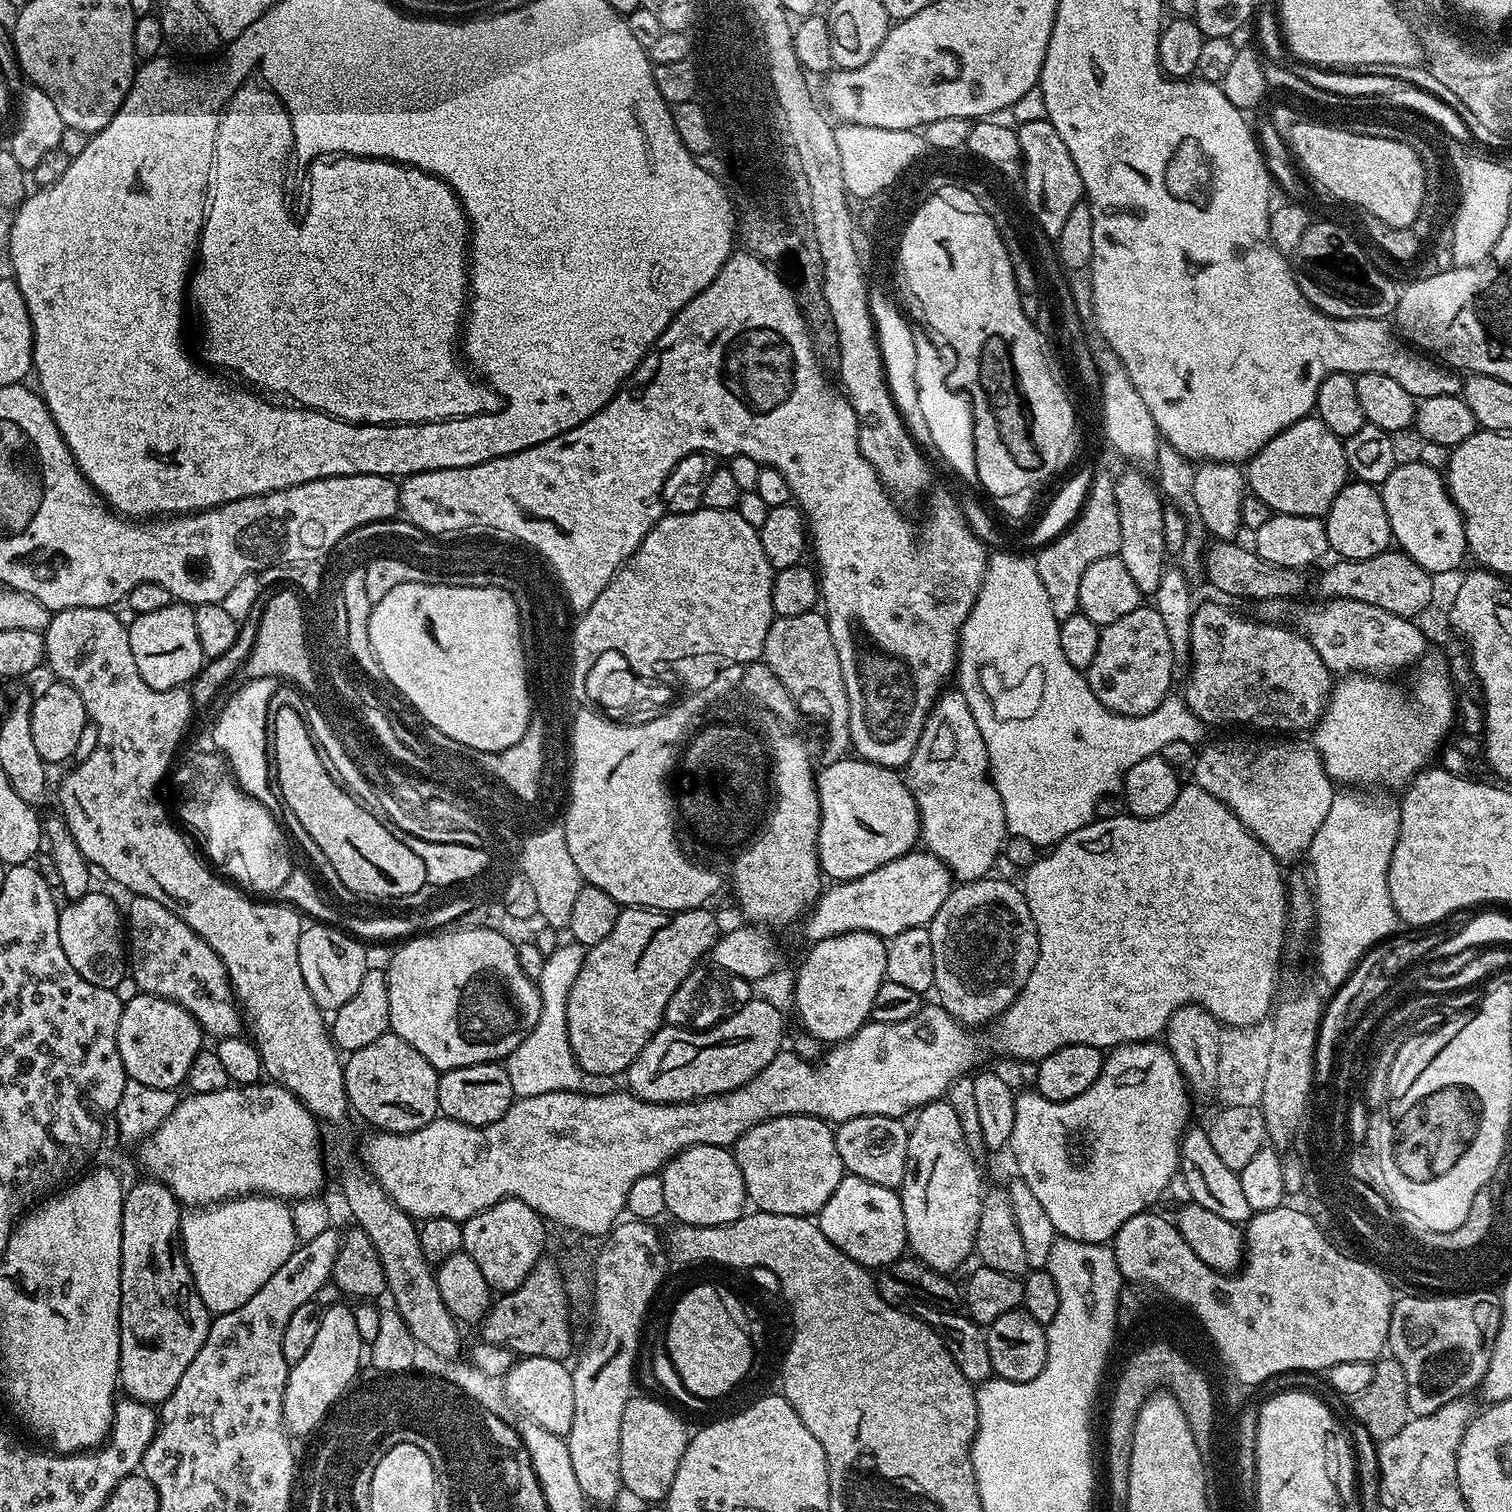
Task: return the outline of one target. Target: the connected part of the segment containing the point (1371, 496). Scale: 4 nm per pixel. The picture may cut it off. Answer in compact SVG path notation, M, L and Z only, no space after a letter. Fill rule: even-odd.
M1353 479L1334 498L1328 515L1323 517L1326 526L1328 547L1341 560L1365 560L1374 554L1389 551L1393 543L1390 518L1386 518L1386 506L1382 506L1380 489L1375 484L1367 484Z

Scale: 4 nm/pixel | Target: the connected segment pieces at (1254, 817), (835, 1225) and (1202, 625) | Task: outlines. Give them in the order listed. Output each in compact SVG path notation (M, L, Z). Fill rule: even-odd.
M1236 736L1233 740L1205 743L1195 753L1190 772L1196 775L1193 776L1195 784L1206 790L1206 794L1214 794L1214 798L1223 802L1242 822L1245 830L1250 832L1255 840L1262 842L1266 850L1270 850L1274 859L1281 862L1296 860L1299 856L1301 859L1307 853L1318 826L1322 826L1326 813L1330 811L1330 802L1336 797L1337 789L1324 768L1324 759L1318 754L1315 744L1307 739L1260 739L1264 740L1243 740Z
M845 1174L838 1182L838 1190L834 1190L826 1206L822 1206L818 1223L822 1234L826 1234L842 1254L869 1270L882 1270L901 1259L908 1248L906 1218L902 1214L899 1191L866 1182L866 1178Z
M1204 604L1192 613L1189 650L1192 669L1188 672L1182 699L1205 726L1241 724L1244 728L1261 728L1264 734L1292 734L1295 728L1315 729L1328 707L1328 697L1332 694L1334 683L1333 673L1299 631L1291 632L1280 624L1259 624L1220 604Z

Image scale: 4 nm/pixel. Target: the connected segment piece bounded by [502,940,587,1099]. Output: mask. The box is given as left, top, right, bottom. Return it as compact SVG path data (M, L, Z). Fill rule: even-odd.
M573 940L567 943L545 955L542 972L537 980L539 997L542 998L542 1012L534 1030L505 1057L502 1064L517 1099L537 1097L538 1094L577 1091L584 1079L580 1064L570 1050L569 1031L566 1030L566 1003L569 1002L570 989L578 978L582 962L585 961L587 948Z

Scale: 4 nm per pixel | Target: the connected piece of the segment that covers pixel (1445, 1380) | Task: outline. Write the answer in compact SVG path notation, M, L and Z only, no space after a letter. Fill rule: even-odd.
M1490 1291L1414 1294L1418 1296L1399 1297L1393 1303L1386 1348L1406 1373L1408 1411L1412 1416L1434 1414L1446 1402L1465 1397L1471 1388L1479 1389L1500 1329L1502 1300Z

